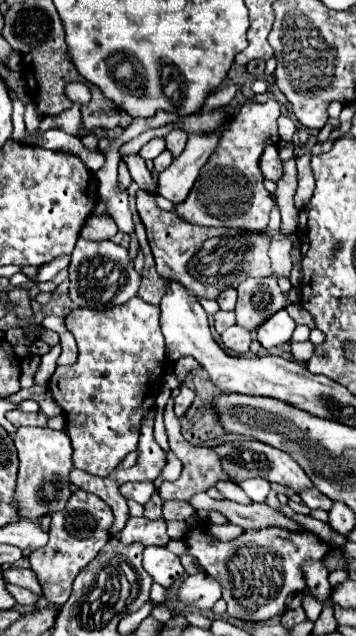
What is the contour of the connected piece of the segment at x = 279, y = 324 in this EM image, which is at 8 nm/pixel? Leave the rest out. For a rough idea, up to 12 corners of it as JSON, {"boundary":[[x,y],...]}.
{"boundary":[[286,310],[260,324],[260,344],[272,348],[292,338],[296,324]]}

